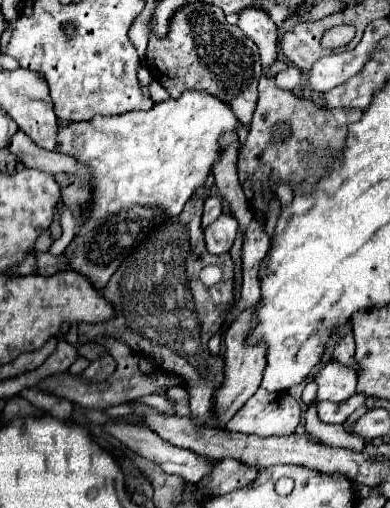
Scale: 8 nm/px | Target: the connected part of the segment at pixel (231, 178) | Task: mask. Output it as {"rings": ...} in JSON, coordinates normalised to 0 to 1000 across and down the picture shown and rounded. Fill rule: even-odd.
{"rings":[[[574,264],[564,272],[574,280],[574,303],[569,315],[549,327],[549,350],[554,350],[554,370],[574,398],[585,402],[595,425],[610,433],[615,453],[631,457],[641,437],[651,433],[651,421],[636,409],[631,386],[621,378],[621,366],[605,346],[605,307],[610,307],[610,268],[605,264]]]}

